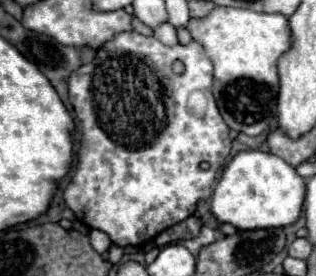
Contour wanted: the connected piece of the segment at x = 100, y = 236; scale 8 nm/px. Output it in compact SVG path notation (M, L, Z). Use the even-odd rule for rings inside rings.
M91 230L91 232L89 232L89 240L91 240L91 246L93 246L99 254L107 252L109 246L111 246L111 238L109 238L103 230Z

